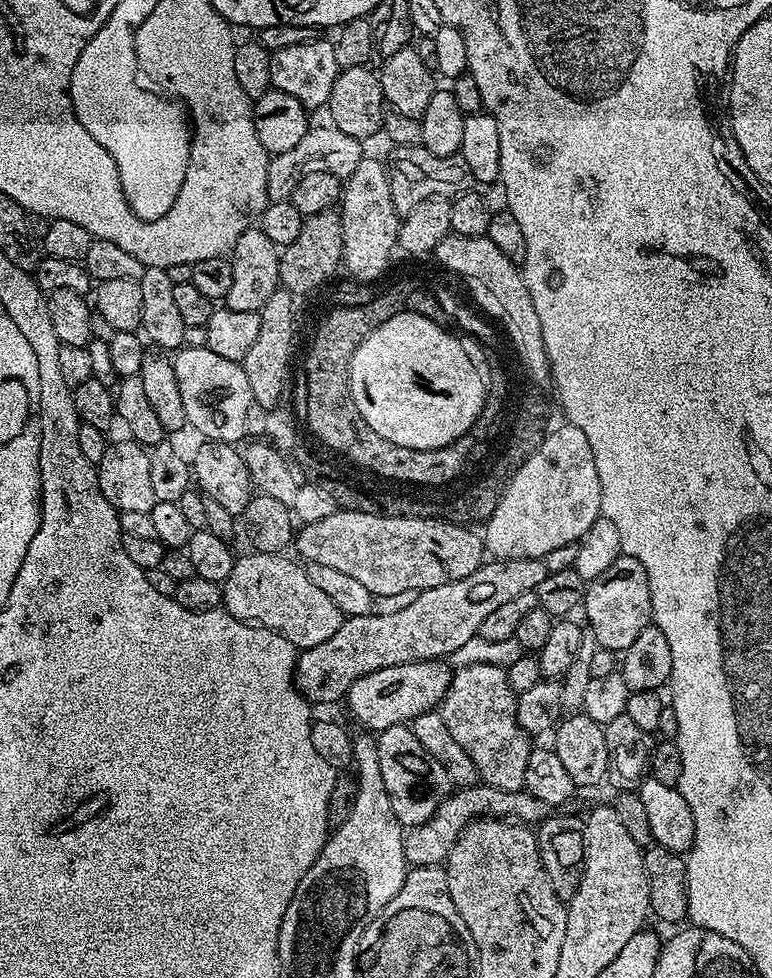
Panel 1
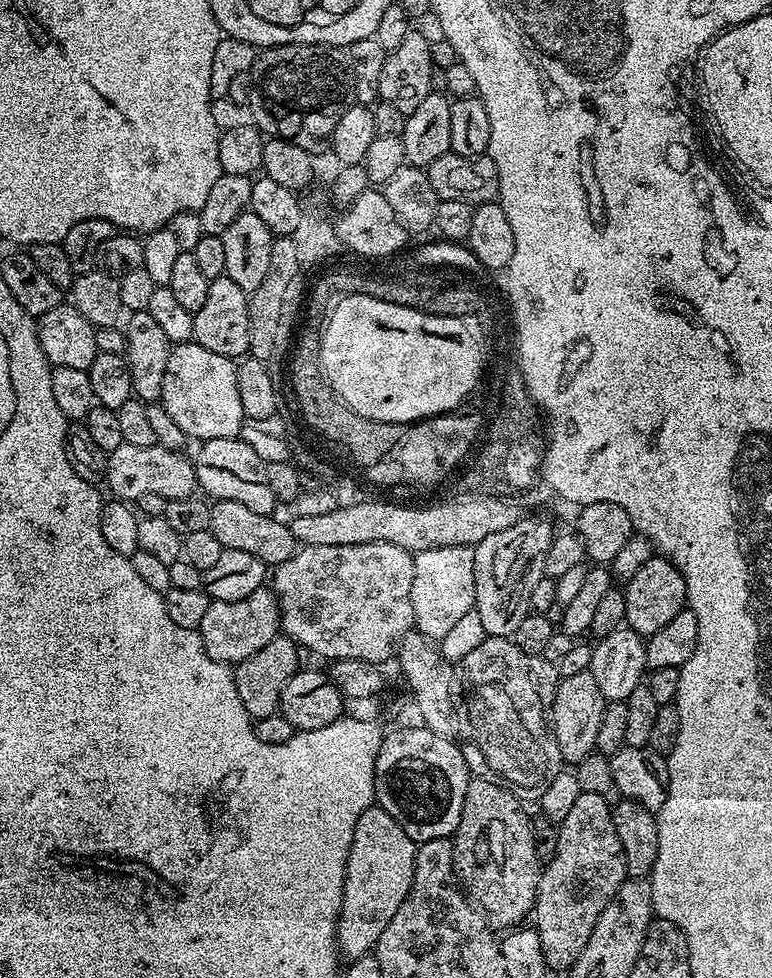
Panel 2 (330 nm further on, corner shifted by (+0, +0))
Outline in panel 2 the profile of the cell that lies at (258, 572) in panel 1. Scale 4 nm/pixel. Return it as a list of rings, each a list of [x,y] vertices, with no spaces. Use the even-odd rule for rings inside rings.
[[[267,587],[254,590],[254,594],[246,594],[246,598],[238,602],[211,601],[198,631],[210,658],[235,666],[250,658],[250,654],[258,654],[258,650],[262,650],[262,646],[281,631],[279,602]]]

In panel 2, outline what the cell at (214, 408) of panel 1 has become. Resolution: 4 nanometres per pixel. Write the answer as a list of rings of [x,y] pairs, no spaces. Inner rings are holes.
[[[195,342],[173,347],[170,362],[166,362],[166,378],[162,381],[159,403],[188,438],[203,442],[239,437],[246,417],[242,410],[242,398],[238,398],[236,365],[233,357],[214,354],[214,350],[206,350],[206,346]]]

